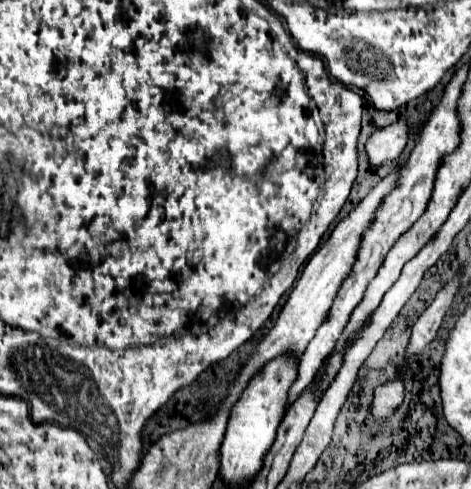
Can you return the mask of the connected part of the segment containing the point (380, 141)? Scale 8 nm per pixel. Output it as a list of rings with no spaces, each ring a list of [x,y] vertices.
[[[400,118],[398,122],[382,130],[376,130],[366,144],[368,162],[372,166],[382,166],[384,162],[398,160],[408,140],[410,140],[410,124],[406,118]]]

